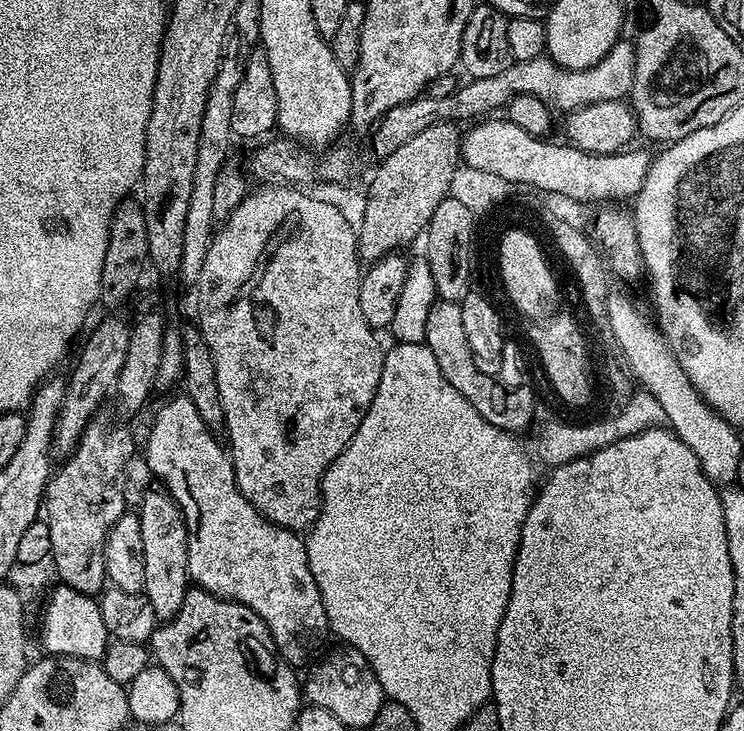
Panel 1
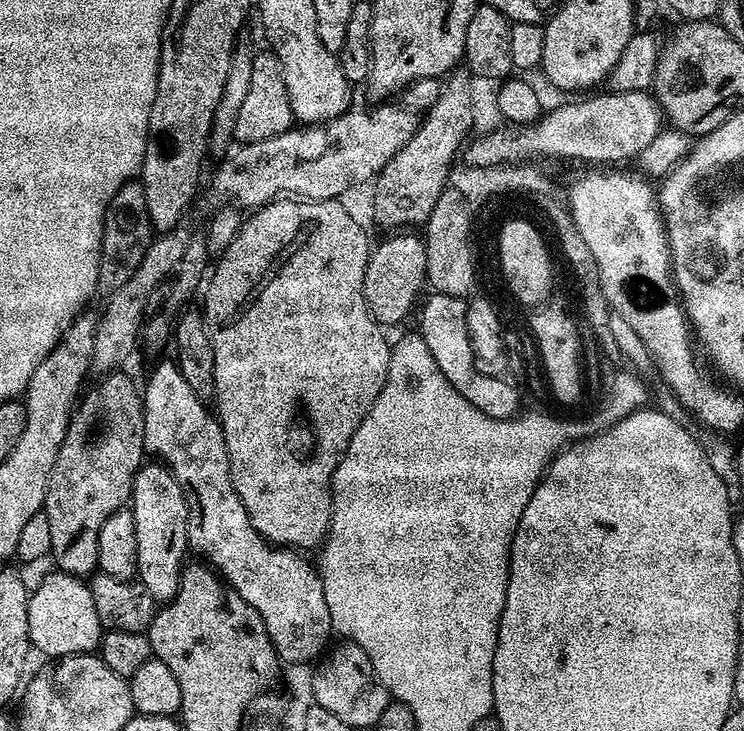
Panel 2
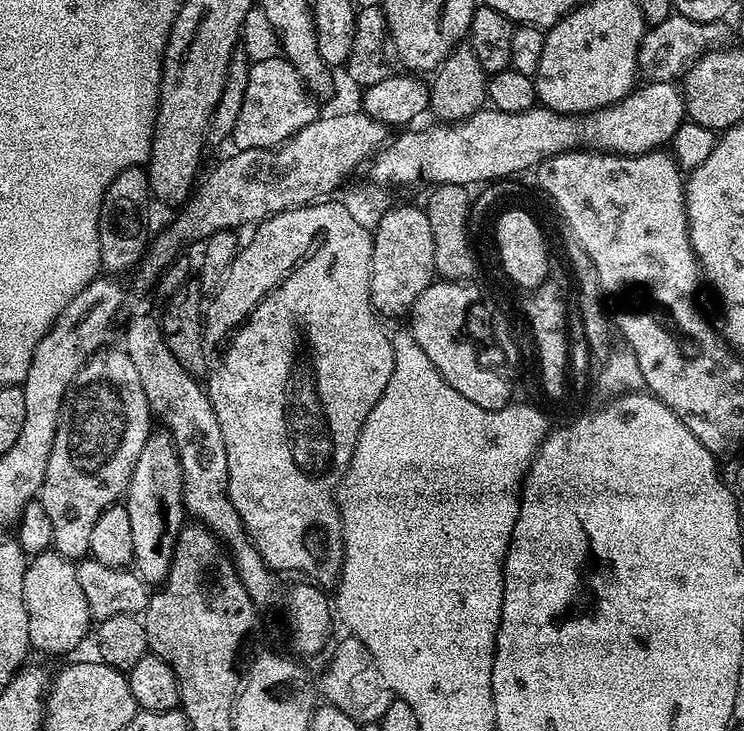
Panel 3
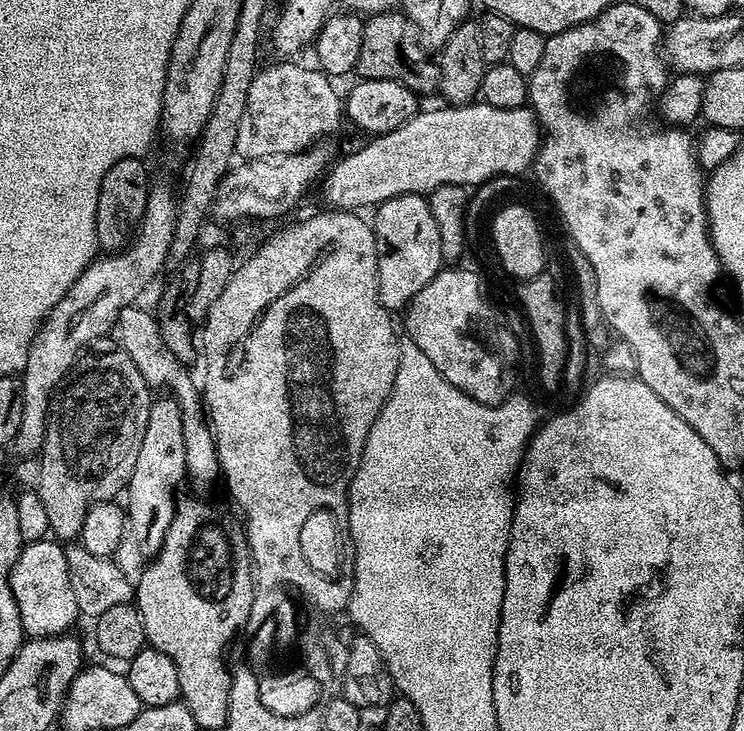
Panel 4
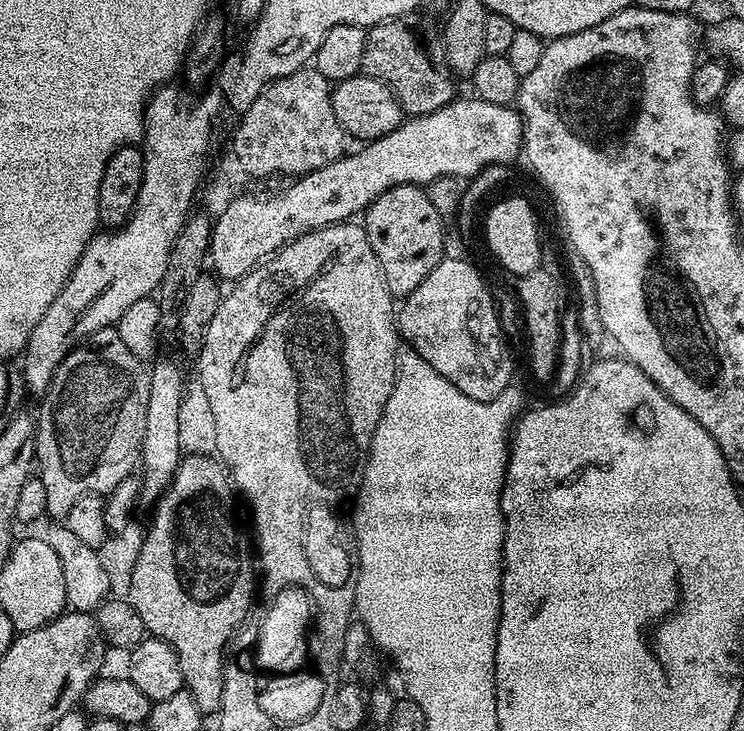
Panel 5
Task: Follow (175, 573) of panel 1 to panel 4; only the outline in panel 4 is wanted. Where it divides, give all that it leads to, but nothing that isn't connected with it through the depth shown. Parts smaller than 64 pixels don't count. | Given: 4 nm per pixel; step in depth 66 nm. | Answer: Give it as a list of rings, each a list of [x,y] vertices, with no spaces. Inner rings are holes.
[[[164,394],[153,399],[148,411],[146,434],[142,434],[142,446],[138,450],[138,462],[134,462],[134,474],[130,474],[126,497],[126,520],[136,531],[136,540],[151,558],[162,546],[166,530],[176,513],[176,487],[185,483],[188,467],[186,466],[186,442],[184,441],[184,417],[180,403],[171,395]],[[173,495],[173,496],[172,496]]]

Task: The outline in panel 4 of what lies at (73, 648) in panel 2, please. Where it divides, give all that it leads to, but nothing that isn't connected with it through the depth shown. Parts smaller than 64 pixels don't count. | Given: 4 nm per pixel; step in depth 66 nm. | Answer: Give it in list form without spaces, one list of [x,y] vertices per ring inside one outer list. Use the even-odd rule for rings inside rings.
[[[52,538],[34,540],[23,545],[17,564],[13,566],[11,583],[14,602],[17,603],[18,612],[25,633],[29,637],[62,636],[69,631],[68,628],[75,620],[81,619],[78,610],[78,601],[74,599],[74,586],[70,586],[70,570],[66,566],[65,545]]]

